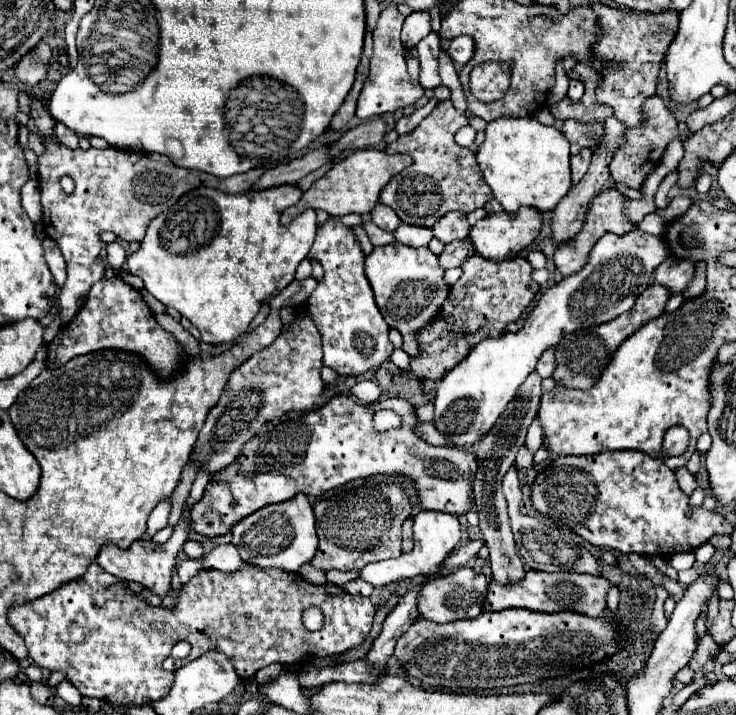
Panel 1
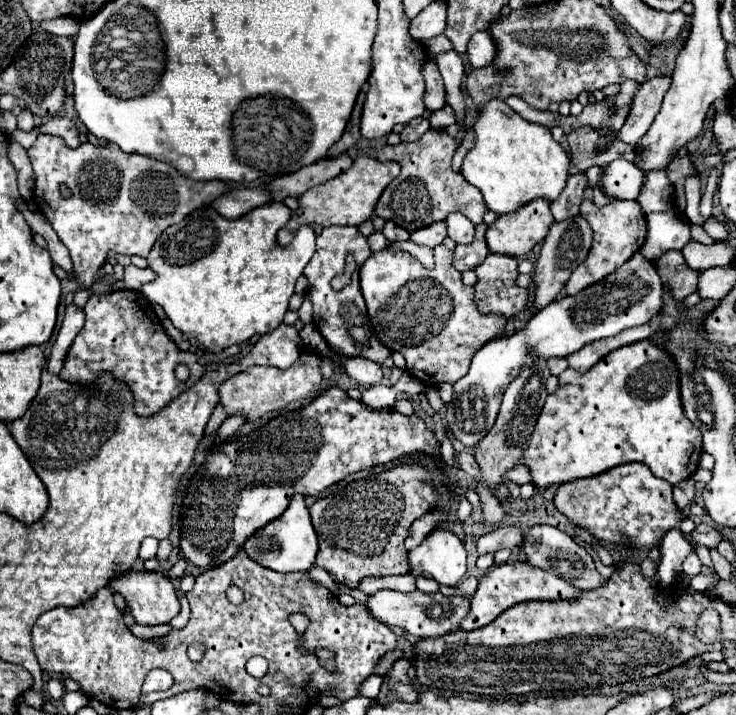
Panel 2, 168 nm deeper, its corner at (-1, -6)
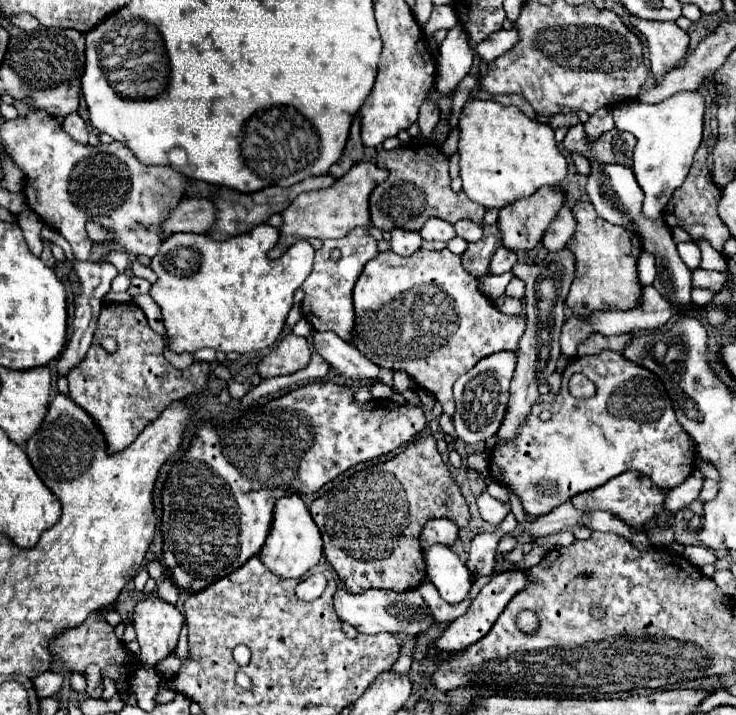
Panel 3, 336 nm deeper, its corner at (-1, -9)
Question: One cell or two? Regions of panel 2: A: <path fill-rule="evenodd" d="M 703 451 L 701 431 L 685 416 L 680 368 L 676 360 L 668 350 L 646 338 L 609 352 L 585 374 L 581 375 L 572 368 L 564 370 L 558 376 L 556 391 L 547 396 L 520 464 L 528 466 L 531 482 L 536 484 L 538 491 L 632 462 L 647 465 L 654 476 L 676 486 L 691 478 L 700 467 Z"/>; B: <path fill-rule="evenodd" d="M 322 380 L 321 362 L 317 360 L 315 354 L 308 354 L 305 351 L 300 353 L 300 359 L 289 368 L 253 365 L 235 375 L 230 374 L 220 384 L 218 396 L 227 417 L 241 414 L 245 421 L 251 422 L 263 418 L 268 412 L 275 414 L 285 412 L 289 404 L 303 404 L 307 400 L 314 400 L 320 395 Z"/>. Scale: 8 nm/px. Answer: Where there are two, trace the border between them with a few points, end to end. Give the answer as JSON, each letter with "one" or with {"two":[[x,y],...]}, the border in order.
{"A":"one","B":"one"}

